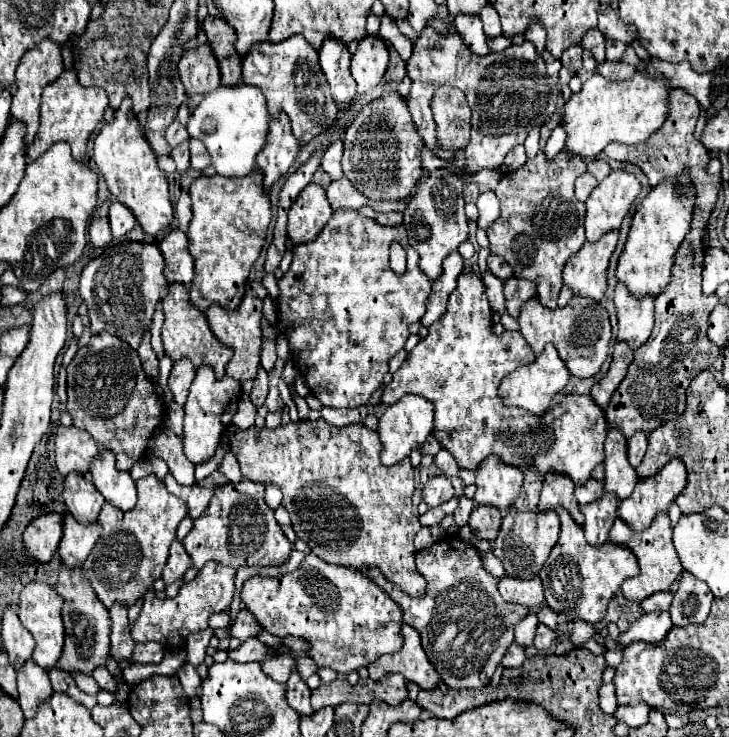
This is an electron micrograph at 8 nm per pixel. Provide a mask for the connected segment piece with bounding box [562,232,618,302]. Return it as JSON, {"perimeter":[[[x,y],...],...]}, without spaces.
{"perimeter":[[[618,232],[604,234],[598,242],[586,242],[564,266],[564,284],[576,294],[602,302],[606,292],[606,268],[616,248]]]}

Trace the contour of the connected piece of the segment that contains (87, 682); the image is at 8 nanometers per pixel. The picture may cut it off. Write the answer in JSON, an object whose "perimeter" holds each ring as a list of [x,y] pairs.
{"perimeter":[[[74,674],[74,680],[76,680],[76,684],[78,684],[78,688],[82,688],[86,694],[92,694],[92,696],[96,696],[98,692],[100,692],[100,686],[98,686],[98,682],[92,678],[92,676],[84,676],[84,674]]]}

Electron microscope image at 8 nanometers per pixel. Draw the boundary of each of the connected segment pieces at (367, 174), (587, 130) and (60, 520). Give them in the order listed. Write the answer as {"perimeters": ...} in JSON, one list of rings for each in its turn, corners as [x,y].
{"perimeters":[[[[388,94],[364,106],[358,118],[344,134],[344,176],[352,186],[370,200],[404,200],[424,176],[420,168],[420,152],[424,148],[418,136],[408,104],[400,94]]],[[[636,72],[630,80],[612,82],[604,76],[592,76],[584,82],[578,94],[562,108],[560,124],[566,130],[564,152],[568,158],[578,156],[582,160],[598,158],[610,142],[640,144],[648,140],[666,120],[670,88],[660,78],[648,78],[644,72]]],[[[58,512],[44,514],[32,520],[24,532],[26,552],[38,562],[48,562],[58,550],[62,530],[64,530],[62,524],[64,524],[64,514]]]]}

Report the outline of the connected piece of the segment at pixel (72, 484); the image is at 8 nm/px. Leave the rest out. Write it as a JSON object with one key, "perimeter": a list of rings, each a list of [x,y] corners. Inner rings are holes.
{"perimeter":[[[82,474],[66,476],[62,496],[68,514],[72,514],[80,524],[96,522],[96,516],[100,514],[100,508],[104,504],[104,496],[100,496],[90,480],[86,480]]]}

